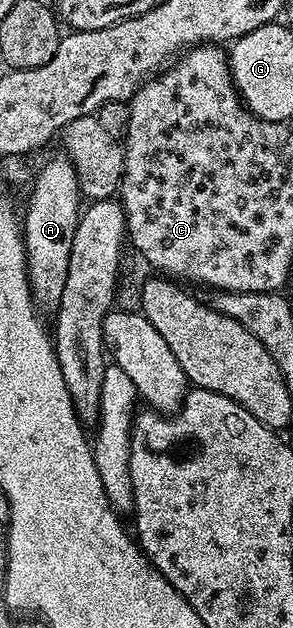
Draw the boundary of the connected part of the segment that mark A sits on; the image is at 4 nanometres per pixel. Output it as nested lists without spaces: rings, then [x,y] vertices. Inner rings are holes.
[[[65,153],[58,154],[36,172],[31,199],[27,202],[27,215],[24,213],[21,218],[31,299],[43,312],[54,312],[61,304],[65,276],[69,276],[69,252],[73,252],[73,236],[81,213],[77,172]]]

